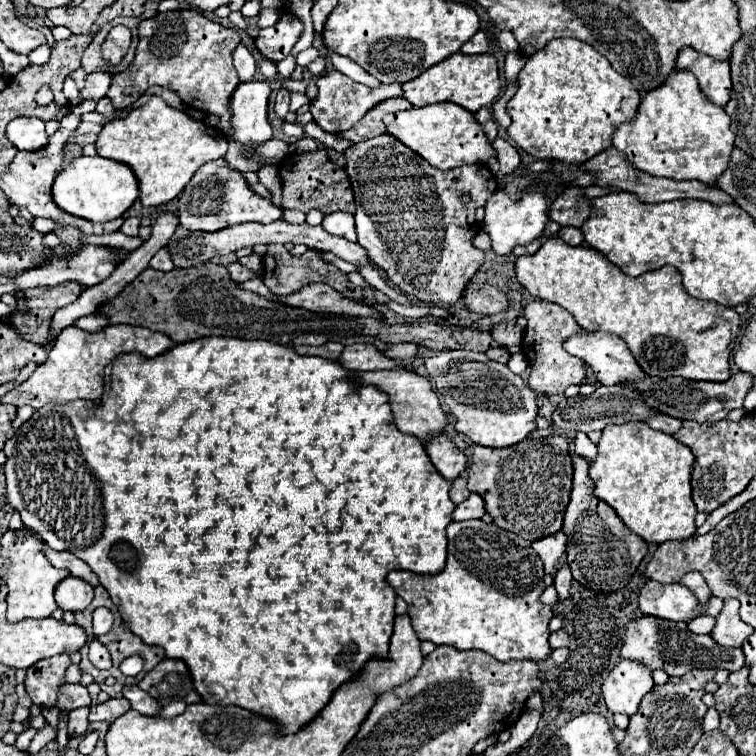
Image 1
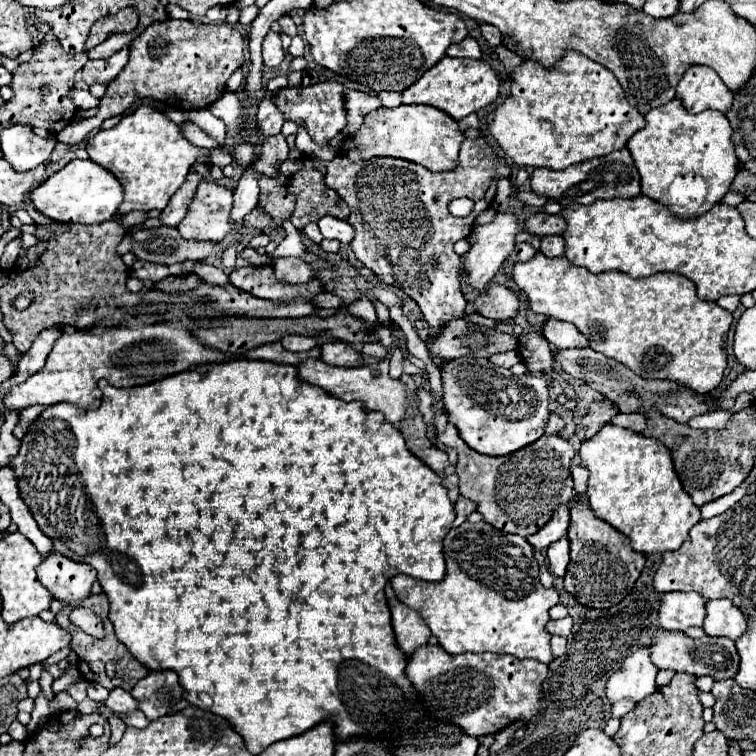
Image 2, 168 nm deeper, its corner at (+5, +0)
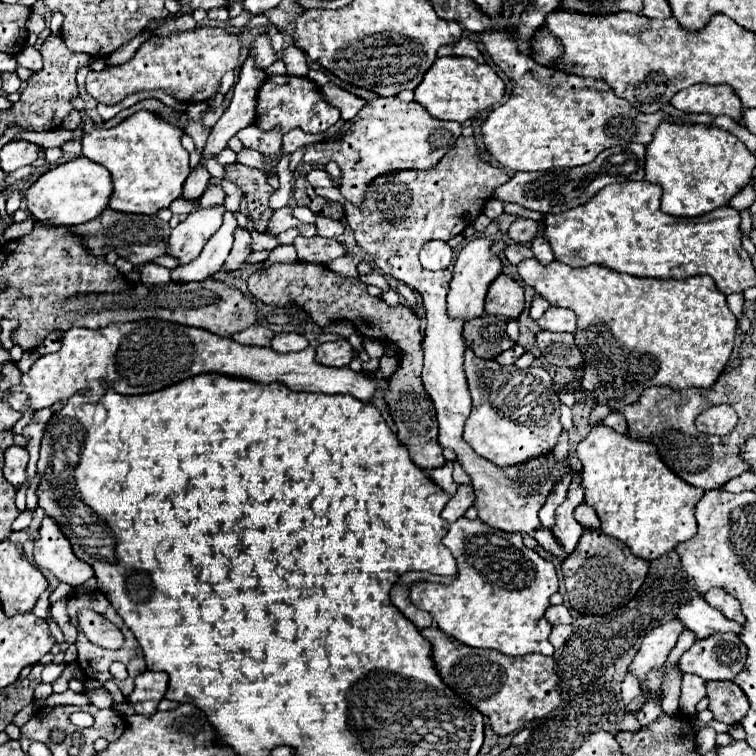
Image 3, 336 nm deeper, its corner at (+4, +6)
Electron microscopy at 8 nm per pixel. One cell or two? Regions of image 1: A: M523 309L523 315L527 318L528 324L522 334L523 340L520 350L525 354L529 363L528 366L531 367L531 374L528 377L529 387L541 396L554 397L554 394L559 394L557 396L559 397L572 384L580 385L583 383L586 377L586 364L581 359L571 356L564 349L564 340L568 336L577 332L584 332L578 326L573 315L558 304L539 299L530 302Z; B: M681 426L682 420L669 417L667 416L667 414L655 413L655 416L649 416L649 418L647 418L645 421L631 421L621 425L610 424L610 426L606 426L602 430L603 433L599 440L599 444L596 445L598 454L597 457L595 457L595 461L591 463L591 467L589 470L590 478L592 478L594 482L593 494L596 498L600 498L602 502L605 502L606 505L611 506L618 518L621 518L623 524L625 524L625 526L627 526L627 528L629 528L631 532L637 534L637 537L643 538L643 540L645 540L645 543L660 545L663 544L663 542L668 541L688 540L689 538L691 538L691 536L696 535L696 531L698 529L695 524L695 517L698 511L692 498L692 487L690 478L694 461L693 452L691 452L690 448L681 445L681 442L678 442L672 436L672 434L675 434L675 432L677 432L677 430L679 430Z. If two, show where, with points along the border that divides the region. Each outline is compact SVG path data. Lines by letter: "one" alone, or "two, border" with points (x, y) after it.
A: one
B: two, border (643, 421), (654, 429), (671, 435)

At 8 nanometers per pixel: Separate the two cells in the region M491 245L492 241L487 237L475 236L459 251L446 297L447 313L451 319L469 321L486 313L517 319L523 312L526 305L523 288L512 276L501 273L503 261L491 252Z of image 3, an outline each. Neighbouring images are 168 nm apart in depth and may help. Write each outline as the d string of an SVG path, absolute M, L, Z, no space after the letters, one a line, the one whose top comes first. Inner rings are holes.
M477 237L469 241L463 249L459 251L459 257L453 264L452 277L450 281L449 293L447 293L446 304L447 313L451 319L461 319L463 321L473 320L486 314L484 302L486 300L489 285L501 273L503 261L499 255L491 252L492 241L487 237Z
M499 274L489 285L484 310L487 314L503 316L505 319L517 319L526 305L523 292L512 276Z

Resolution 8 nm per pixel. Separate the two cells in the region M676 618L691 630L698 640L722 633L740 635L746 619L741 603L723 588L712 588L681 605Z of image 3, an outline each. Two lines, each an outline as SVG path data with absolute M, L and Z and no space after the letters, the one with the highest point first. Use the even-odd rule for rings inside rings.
M709 589L709 591L702 593L702 598L707 601L707 604L721 611L729 620L742 625L745 623L746 619L742 612L741 603L725 589Z
M702 597L693 598L689 603L681 605L676 618L691 630L698 640L722 633L740 635L742 624L729 620L726 616L713 608Z

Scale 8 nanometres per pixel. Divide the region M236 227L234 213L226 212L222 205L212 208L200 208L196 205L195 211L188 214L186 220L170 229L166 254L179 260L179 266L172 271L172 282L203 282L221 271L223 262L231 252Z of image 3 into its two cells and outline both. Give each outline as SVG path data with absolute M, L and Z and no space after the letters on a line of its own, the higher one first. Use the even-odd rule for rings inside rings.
M196 205L195 211L188 214L186 220L170 229L166 254L179 260L179 266L195 260L200 256L207 241L221 227L225 211L222 205L212 208L200 208Z
M225 211L221 227L207 241L200 256L189 264L175 268L172 271L172 282L203 282L221 271L223 262L231 252L236 227L234 213Z

